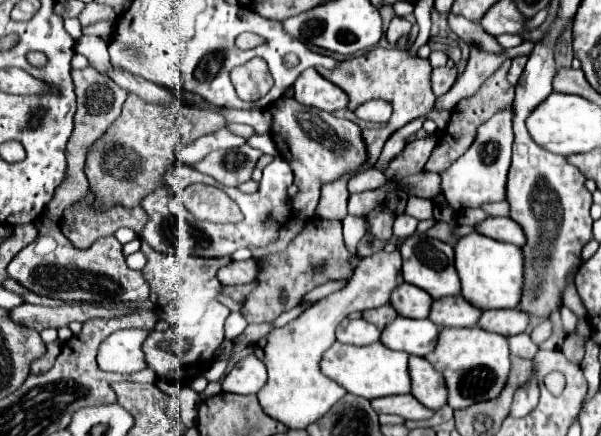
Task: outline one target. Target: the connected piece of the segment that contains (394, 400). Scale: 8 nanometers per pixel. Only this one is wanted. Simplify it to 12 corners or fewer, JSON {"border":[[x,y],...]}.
{"border":[[412,394],[376,398],[378,414],[398,414],[406,420],[434,416]]}

